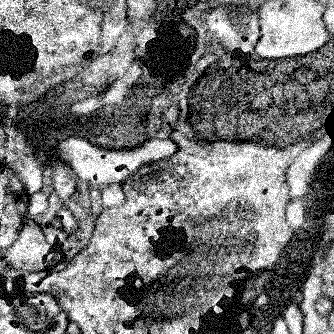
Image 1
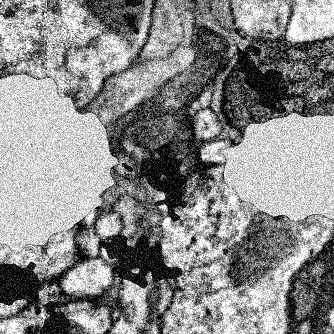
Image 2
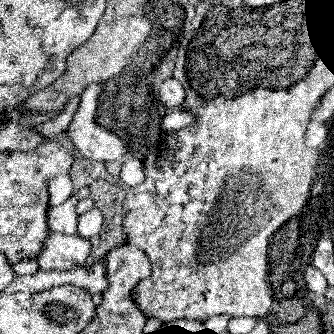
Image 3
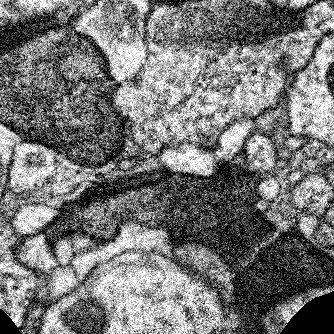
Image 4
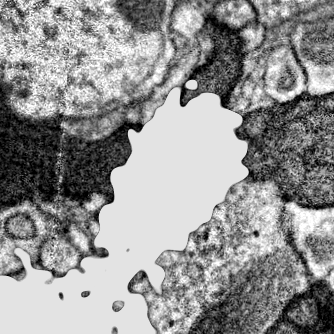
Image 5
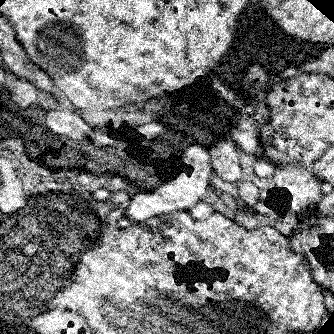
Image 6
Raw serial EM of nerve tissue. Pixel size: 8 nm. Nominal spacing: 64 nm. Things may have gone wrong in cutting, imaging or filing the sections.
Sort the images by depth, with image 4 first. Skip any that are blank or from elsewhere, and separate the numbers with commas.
4, 5, 6, 1, 3, 2

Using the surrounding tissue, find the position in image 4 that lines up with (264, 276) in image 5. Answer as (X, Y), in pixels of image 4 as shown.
(176, 34)

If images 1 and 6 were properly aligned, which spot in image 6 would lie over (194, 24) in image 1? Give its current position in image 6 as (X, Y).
(22, 148)

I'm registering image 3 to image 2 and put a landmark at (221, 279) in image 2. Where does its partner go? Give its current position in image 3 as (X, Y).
(199, 246)

